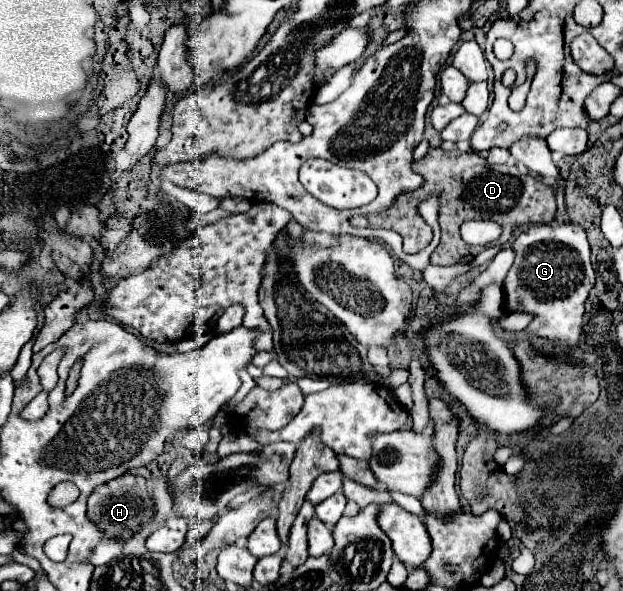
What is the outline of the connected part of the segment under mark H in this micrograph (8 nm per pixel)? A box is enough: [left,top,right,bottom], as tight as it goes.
[87,473,155,541]

